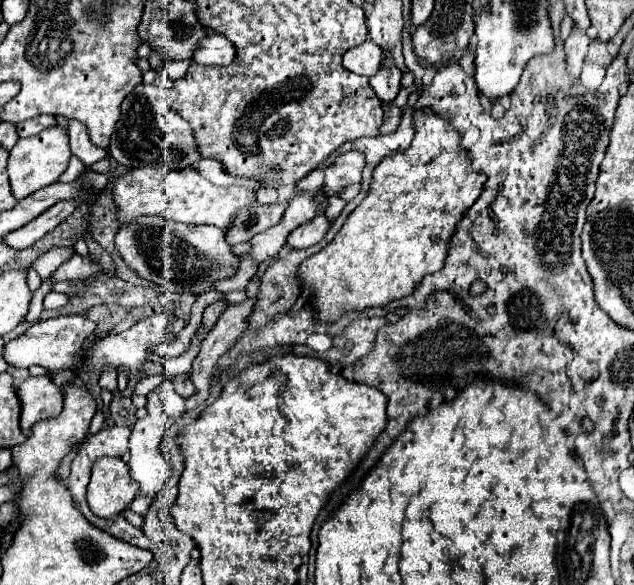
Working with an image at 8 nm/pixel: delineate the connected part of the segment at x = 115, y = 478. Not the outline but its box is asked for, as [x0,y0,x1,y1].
[87,456,139,518]

